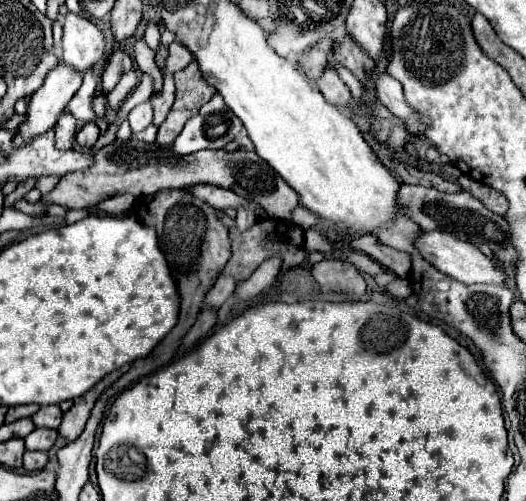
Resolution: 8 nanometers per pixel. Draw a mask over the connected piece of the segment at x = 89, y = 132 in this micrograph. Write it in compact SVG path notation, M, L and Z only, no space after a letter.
M86 123L86 125L82 125L80 131L76 133L76 143L78 143L82 149L90 149L90 147L96 143L98 135L100 135L98 125L96 125L96 123Z

